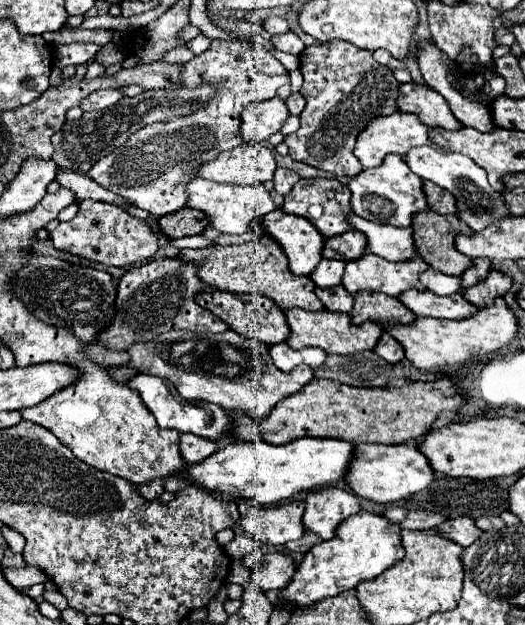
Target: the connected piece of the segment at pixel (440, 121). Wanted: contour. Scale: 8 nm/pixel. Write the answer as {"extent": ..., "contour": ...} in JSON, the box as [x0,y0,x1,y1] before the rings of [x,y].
{"extent":[399,83,463,131],"contour":[[[405,83],[399,87],[399,111],[413,113],[427,127],[441,127],[445,131],[459,131],[463,125],[451,113],[443,95],[427,85]]]}

